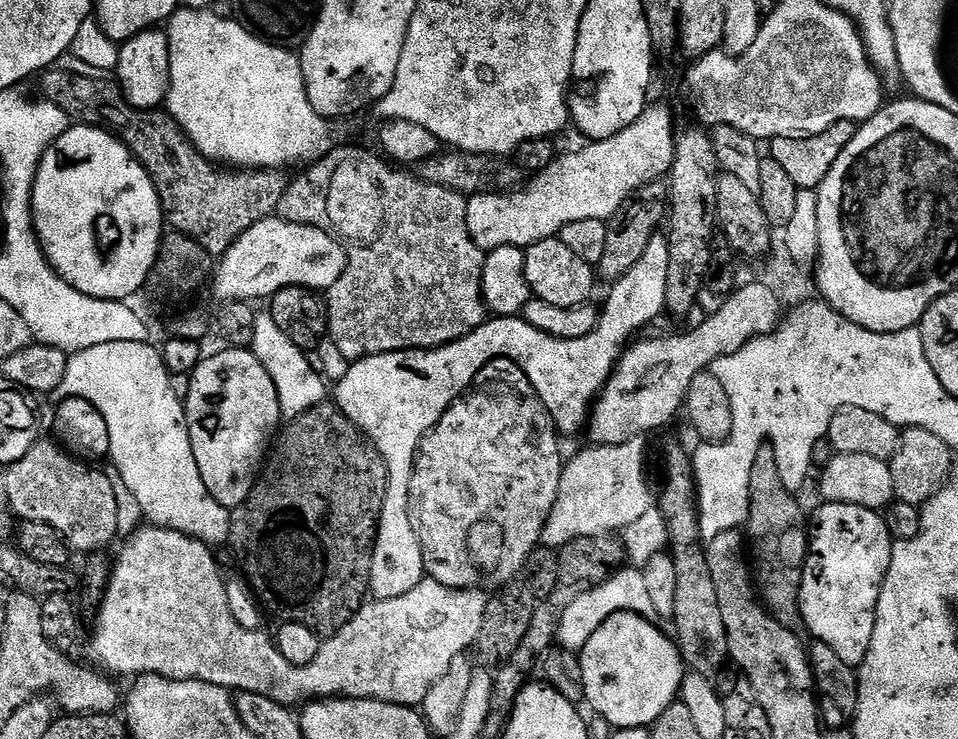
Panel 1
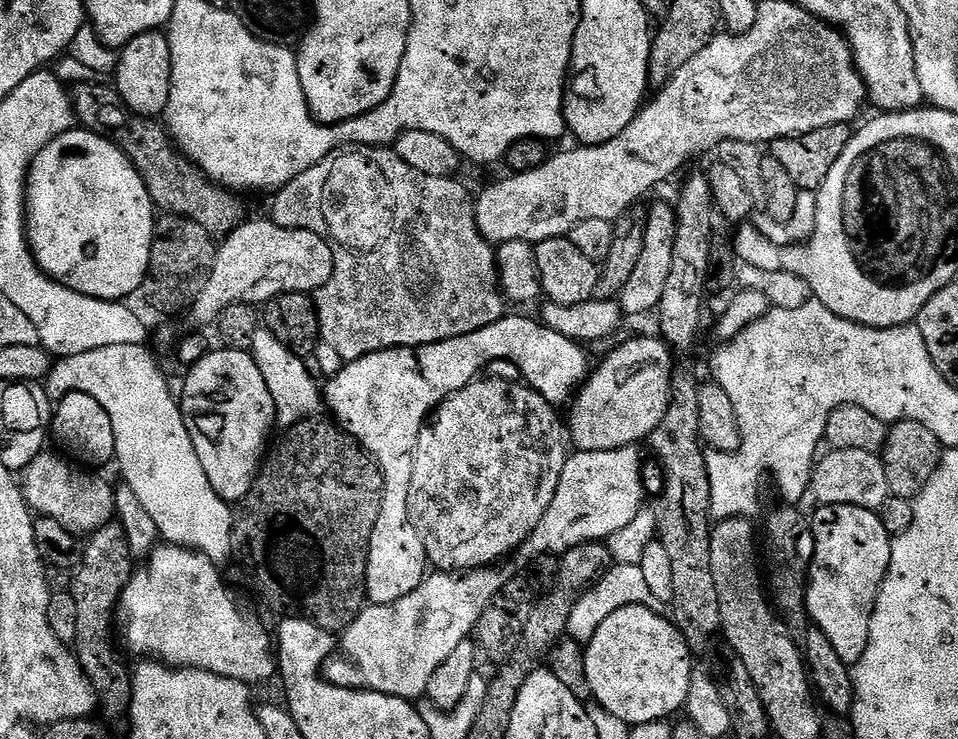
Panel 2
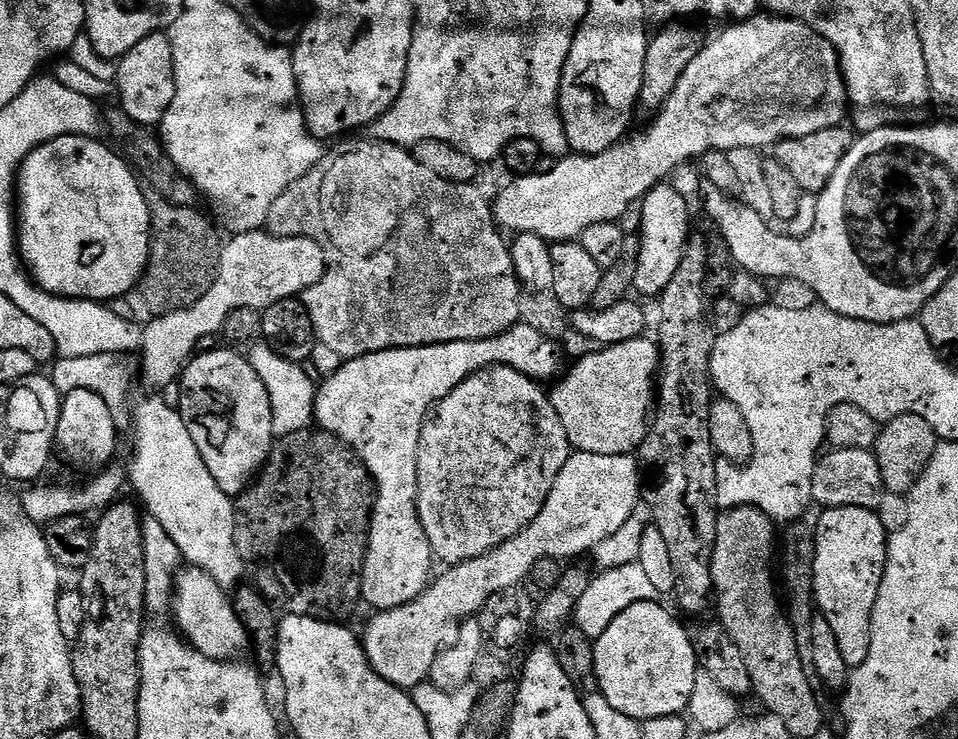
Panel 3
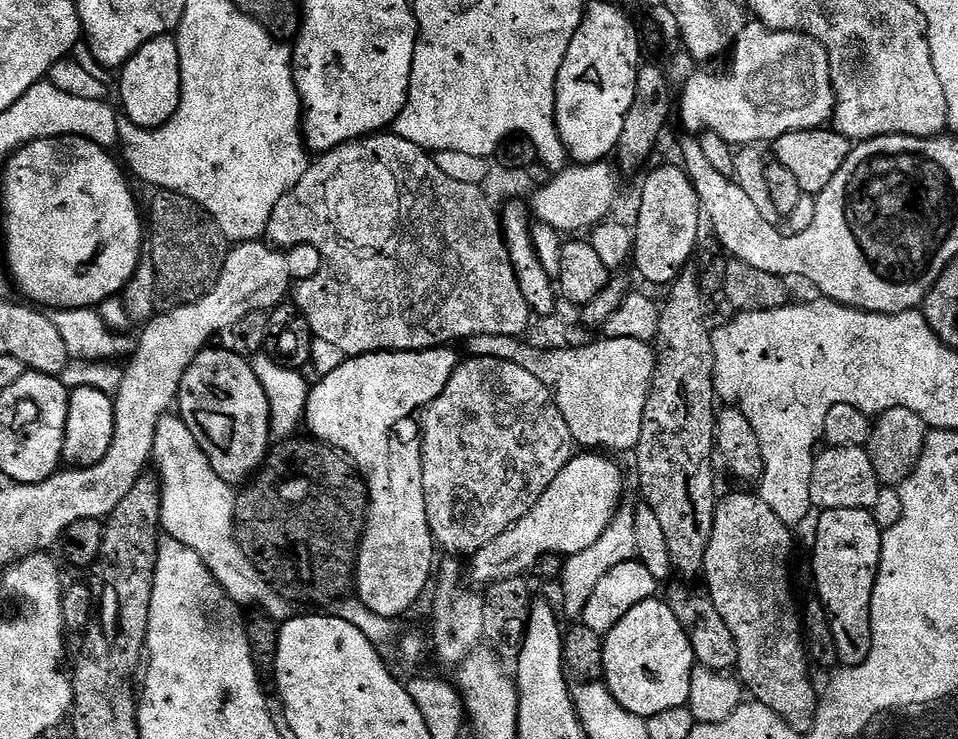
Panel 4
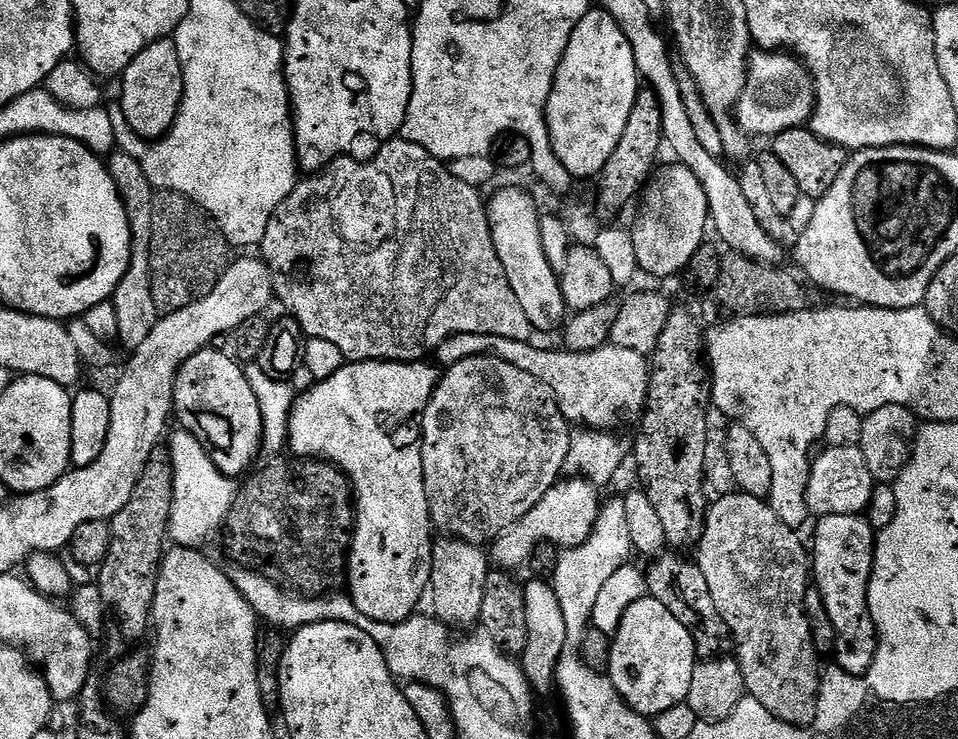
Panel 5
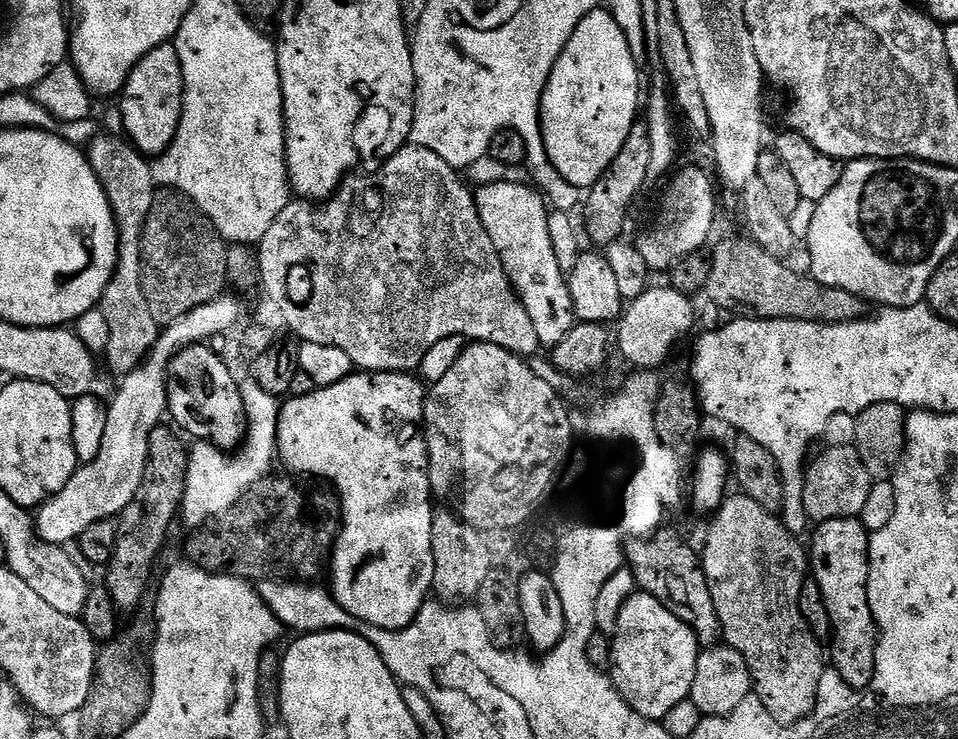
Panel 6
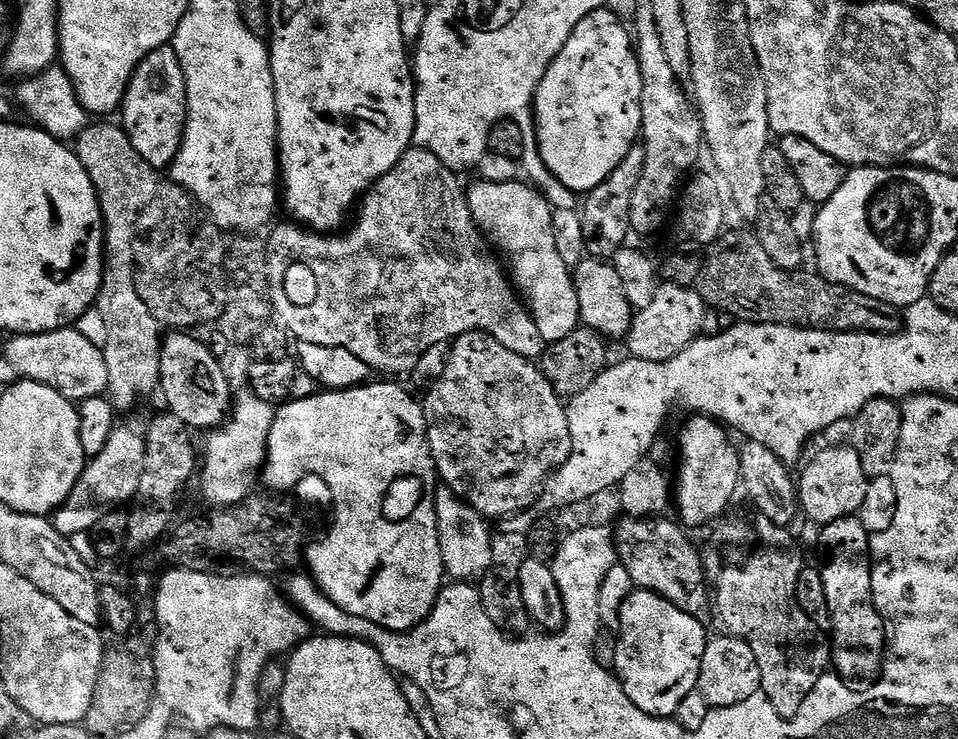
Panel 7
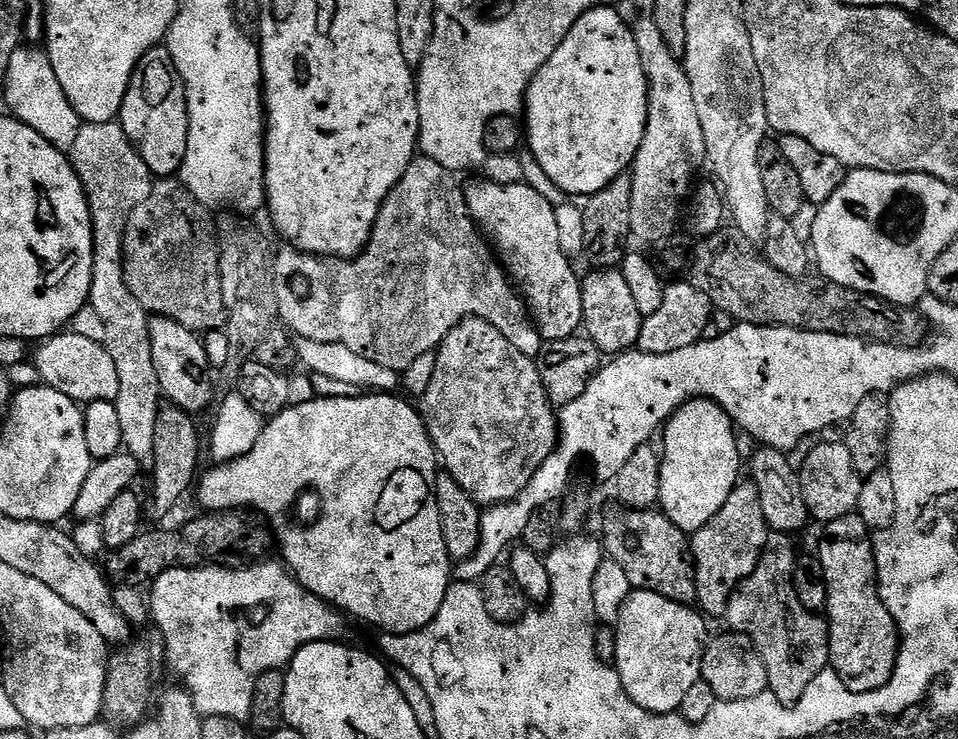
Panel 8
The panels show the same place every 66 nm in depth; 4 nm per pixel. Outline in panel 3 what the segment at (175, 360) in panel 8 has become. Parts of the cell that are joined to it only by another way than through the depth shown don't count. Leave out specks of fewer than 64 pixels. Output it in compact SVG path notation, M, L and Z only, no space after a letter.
M221 346L216 352L193 355L178 381L179 388L180 417L182 422L186 422L186 430L190 430L190 438L194 438L194 446L198 446L198 454L202 454L202 462L206 462L206 470L210 470L210 478L214 478L214 482L218 482L228 496L239 497L260 475L274 443L270 394L266 386L262 386L262 378L258 378L247 355Z

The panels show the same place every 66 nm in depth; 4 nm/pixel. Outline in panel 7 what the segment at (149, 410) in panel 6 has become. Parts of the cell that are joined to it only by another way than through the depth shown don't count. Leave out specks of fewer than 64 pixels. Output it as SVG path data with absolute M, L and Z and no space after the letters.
M124 422L117 423L116 429L110 434L110 442L106 442L106 450L85 463L84 473L78 478L70 498L61 508L56 509L56 531L69 538L74 534L91 533L93 526L107 512L117 506L127 505L139 493L143 469L144 432Z

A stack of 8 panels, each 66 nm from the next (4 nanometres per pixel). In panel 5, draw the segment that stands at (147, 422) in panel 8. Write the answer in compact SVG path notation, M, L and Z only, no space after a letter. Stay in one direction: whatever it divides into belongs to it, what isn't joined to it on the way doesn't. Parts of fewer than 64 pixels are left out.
M116 150L107 157L108 173L114 178L114 186L118 186L118 194L126 206L126 218L132 235L132 253L130 266L118 282L116 292L110 301L110 309L116 315L116 332L128 350L135 350L146 342L150 330L154 330L158 313L154 306L152 293L152 271L150 270L150 226L154 226L154 189L151 182L142 174L142 166L130 154Z

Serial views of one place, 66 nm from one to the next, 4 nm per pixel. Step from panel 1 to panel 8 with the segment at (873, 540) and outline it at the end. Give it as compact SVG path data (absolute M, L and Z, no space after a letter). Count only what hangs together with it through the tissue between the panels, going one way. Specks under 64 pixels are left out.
M858 514L843 516L825 524L822 531L824 541L820 544L818 555L822 562L822 570L826 570L828 587L826 619L830 668L851 692L873 692L891 682L900 653L900 629L896 627L890 610L886 610L880 597L880 586L876 582L876 555L872 549L874 536Z

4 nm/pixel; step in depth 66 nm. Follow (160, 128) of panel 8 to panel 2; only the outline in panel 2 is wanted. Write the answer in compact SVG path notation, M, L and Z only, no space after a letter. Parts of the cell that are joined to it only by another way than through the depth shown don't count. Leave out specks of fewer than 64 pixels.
M163 31L144 32L124 45L114 71L114 87L131 112L160 118L167 113L172 89L172 51Z

